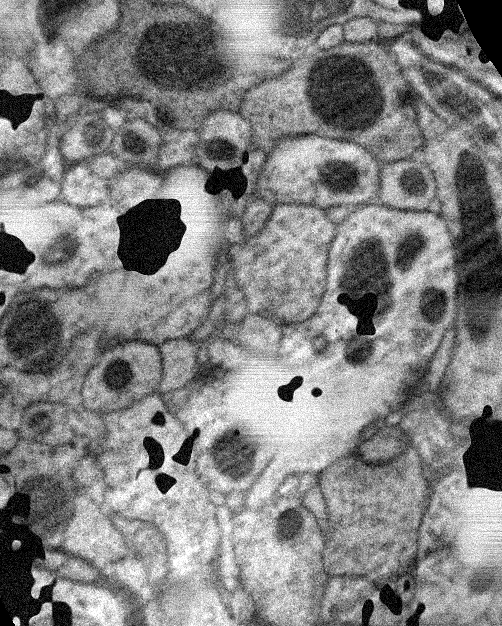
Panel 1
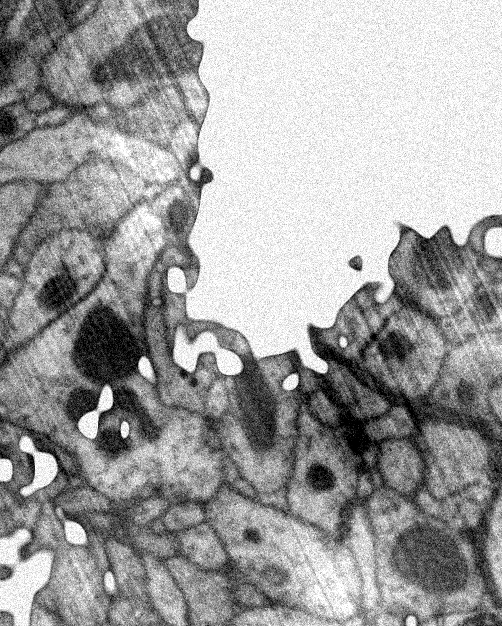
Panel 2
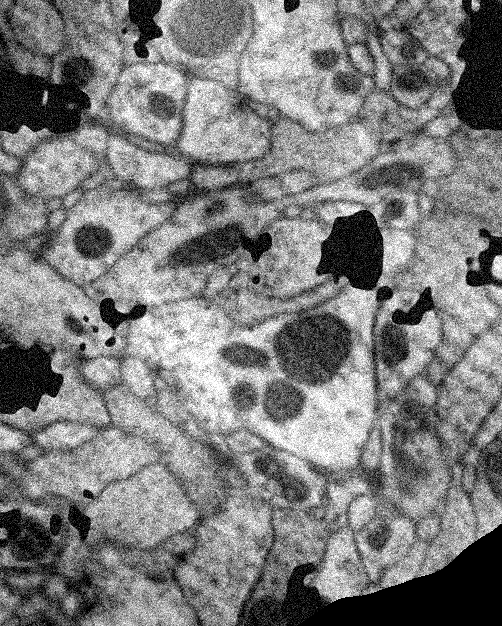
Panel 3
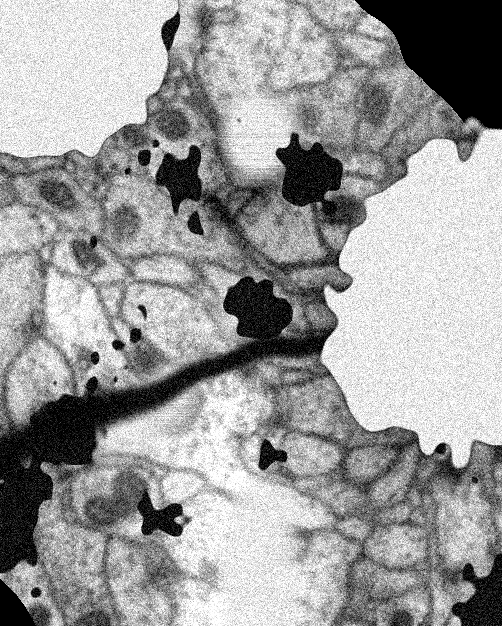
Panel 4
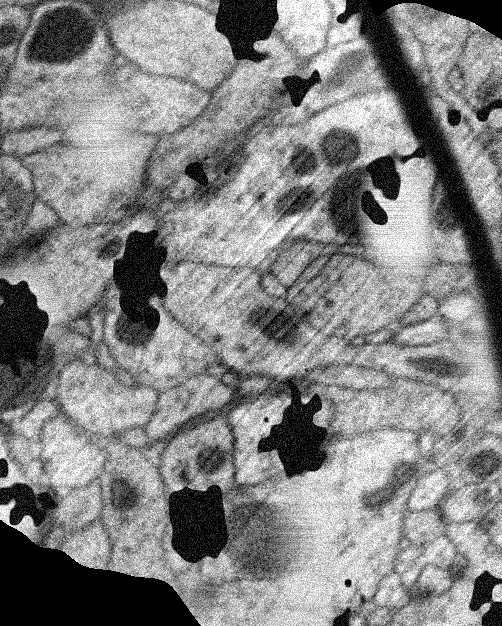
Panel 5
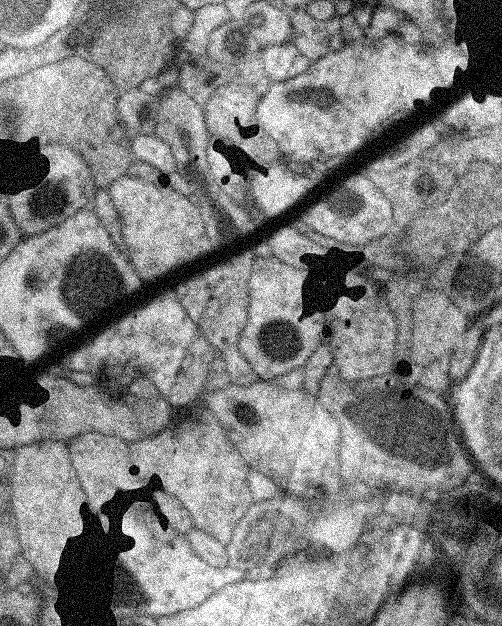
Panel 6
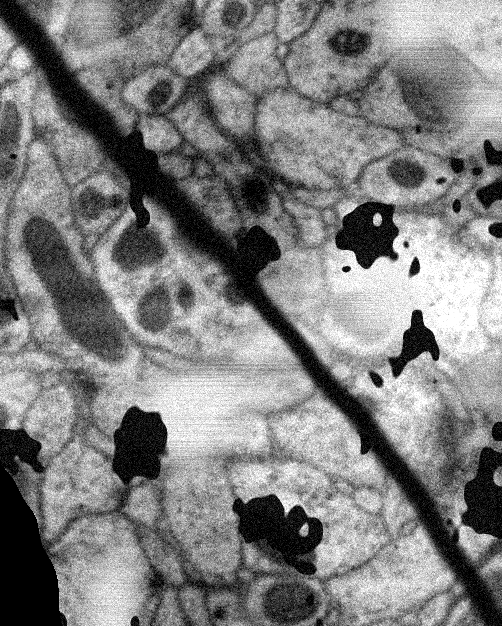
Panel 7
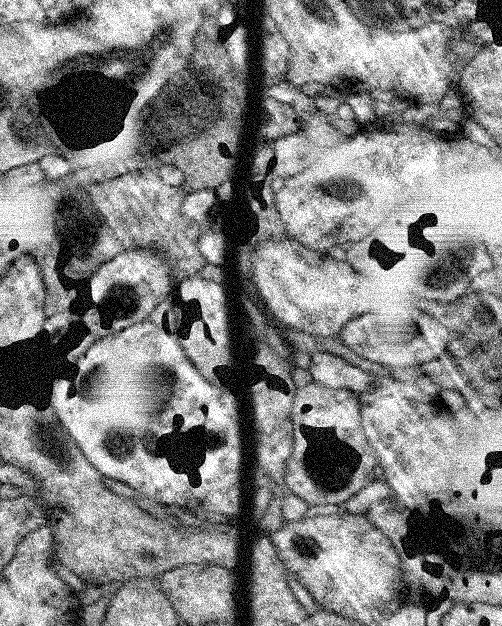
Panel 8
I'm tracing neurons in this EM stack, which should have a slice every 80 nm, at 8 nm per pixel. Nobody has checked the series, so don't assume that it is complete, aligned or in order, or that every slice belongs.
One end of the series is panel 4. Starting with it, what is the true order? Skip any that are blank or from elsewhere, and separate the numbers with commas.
4, 2, 3, 5, 6, 8, 7, 1

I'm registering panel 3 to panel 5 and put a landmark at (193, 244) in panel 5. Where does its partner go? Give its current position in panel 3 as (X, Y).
(148, 320)

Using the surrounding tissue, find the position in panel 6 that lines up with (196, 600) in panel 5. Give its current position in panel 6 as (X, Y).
(467, 131)

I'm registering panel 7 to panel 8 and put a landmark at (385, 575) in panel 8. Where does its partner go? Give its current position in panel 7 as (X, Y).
(429, 422)

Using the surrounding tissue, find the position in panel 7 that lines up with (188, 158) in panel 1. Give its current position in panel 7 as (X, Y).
(198, 66)

